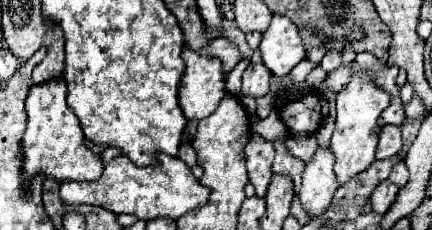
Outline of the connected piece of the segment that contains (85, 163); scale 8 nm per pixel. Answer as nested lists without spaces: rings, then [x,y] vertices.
[[[56,78],[40,86],[32,86],[26,98],[26,112],[28,112],[28,126],[22,138],[22,148],[24,148],[22,178],[26,192],[34,176],[54,178],[58,182],[66,182],[66,180],[90,182],[100,178],[104,164],[100,162],[100,156],[94,154],[84,144],[80,122],[66,102],[64,78]]]

